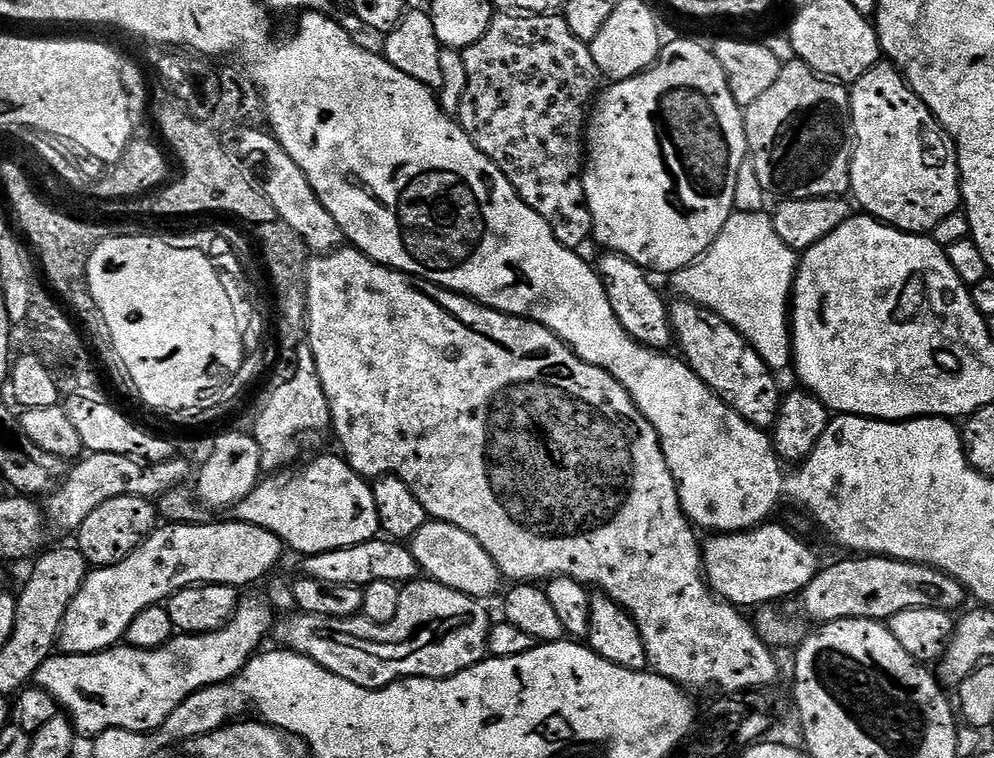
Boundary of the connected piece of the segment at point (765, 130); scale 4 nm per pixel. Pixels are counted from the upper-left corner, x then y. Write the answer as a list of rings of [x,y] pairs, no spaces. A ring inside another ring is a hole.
[[[792,58],[781,67],[778,79],[758,102],[743,109],[748,154],[762,182],[765,193],[777,192],[777,197],[790,200],[843,197],[852,187],[852,98],[843,83],[825,78],[809,64]]]

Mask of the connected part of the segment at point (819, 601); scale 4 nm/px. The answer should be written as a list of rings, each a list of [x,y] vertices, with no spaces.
[[[857,555],[852,560],[840,560],[837,564],[821,567],[816,577],[803,592],[799,593],[800,608],[816,620],[817,625],[828,624],[831,620],[845,620],[846,618],[866,618],[867,620],[879,620],[887,622],[894,614],[902,614],[902,610],[914,610],[915,608],[933,608],[934,610],[946,610],[955,613],[956,608],[963,609],[966,601],[966,590],[952,576],[939,572],[925,564],[911,564],[905,560],[892,560],[889,556]]]

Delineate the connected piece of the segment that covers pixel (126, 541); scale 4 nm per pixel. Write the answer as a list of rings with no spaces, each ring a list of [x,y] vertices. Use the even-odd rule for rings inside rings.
[[[141,496],[110,498],[110,502],[102,502],[102,506],[93,510],[86,522],[82,522],[82,526],[74,533],[74,544],[88,565],[92,568],[105,568],[130,558],[130,554],[134,554],[134,550],[138,550],[138,546],[142,546],[145,538],[156,531],[157,527],[158,508],[153,501]]]

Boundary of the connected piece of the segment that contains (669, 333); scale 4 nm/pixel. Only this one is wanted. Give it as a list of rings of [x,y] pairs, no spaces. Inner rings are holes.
[[[616,252],[604,254],[600,264],[598,263],[598,271],[610,306],[618,322],[622,322],[626,334],[630,334],[630,338],[634,338],[640,344],[645,344],[648,348],[667,349],[667,344],[671,345],[674,340],[670,308],[666,300],[664,304],[659,290],[648,281],[649,273],[639,268],[634,262],[630,262],[630,258],[620,256]]]

